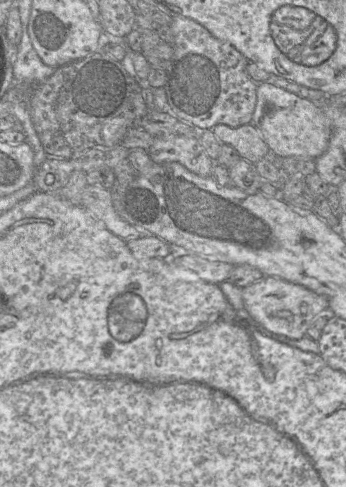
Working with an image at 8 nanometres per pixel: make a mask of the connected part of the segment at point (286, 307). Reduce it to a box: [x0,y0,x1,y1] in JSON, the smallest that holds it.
[242,276,328,339]

